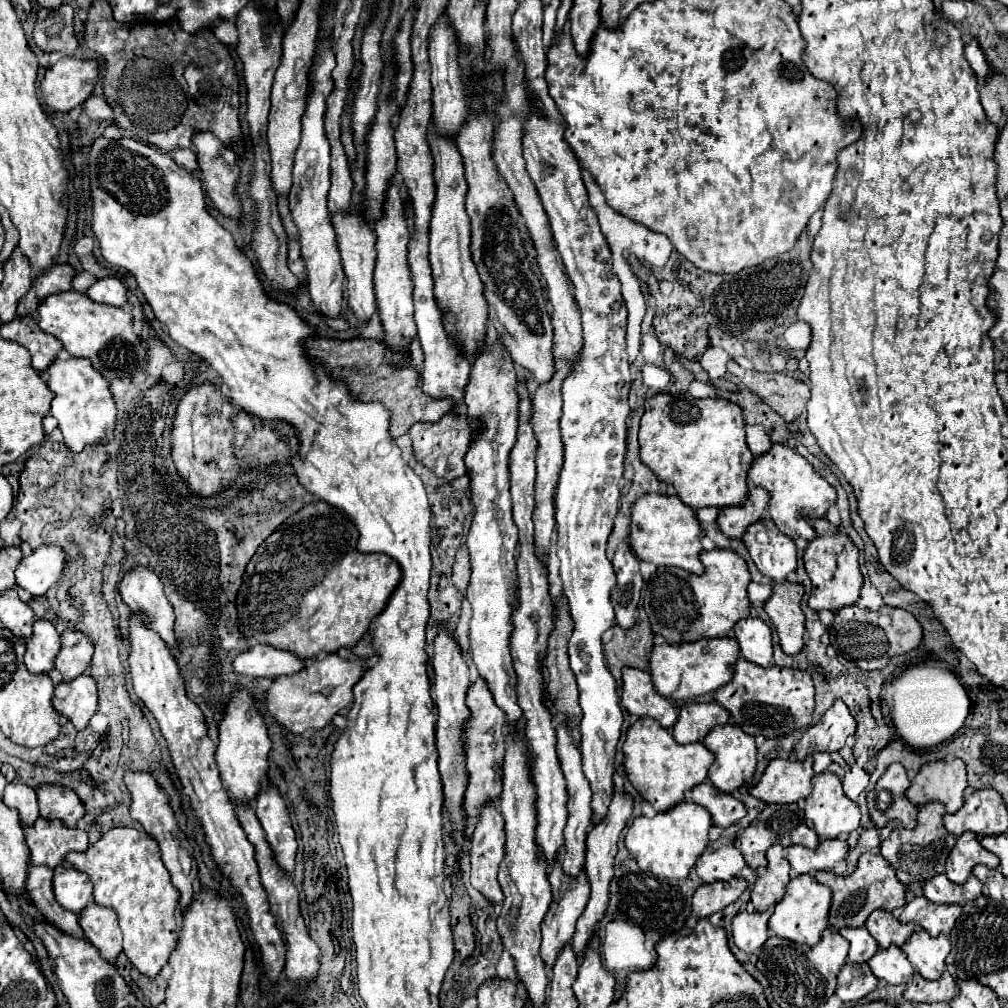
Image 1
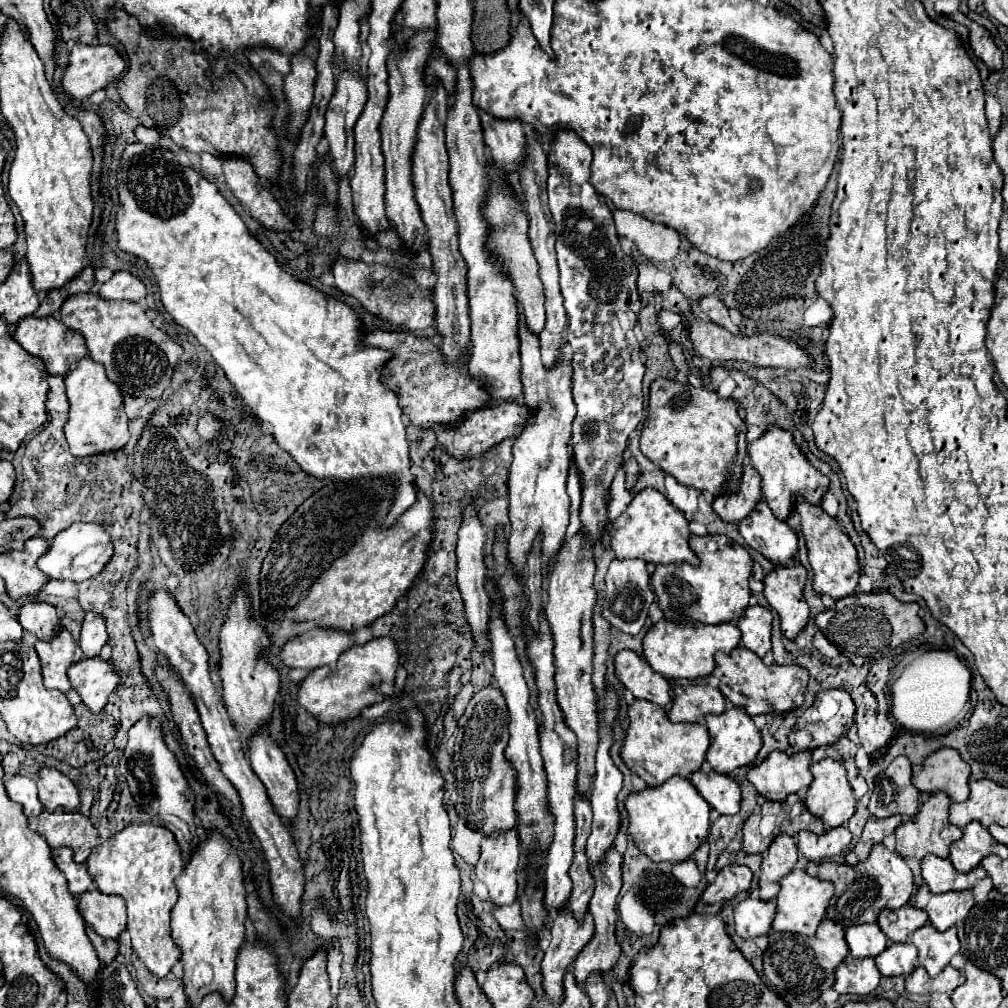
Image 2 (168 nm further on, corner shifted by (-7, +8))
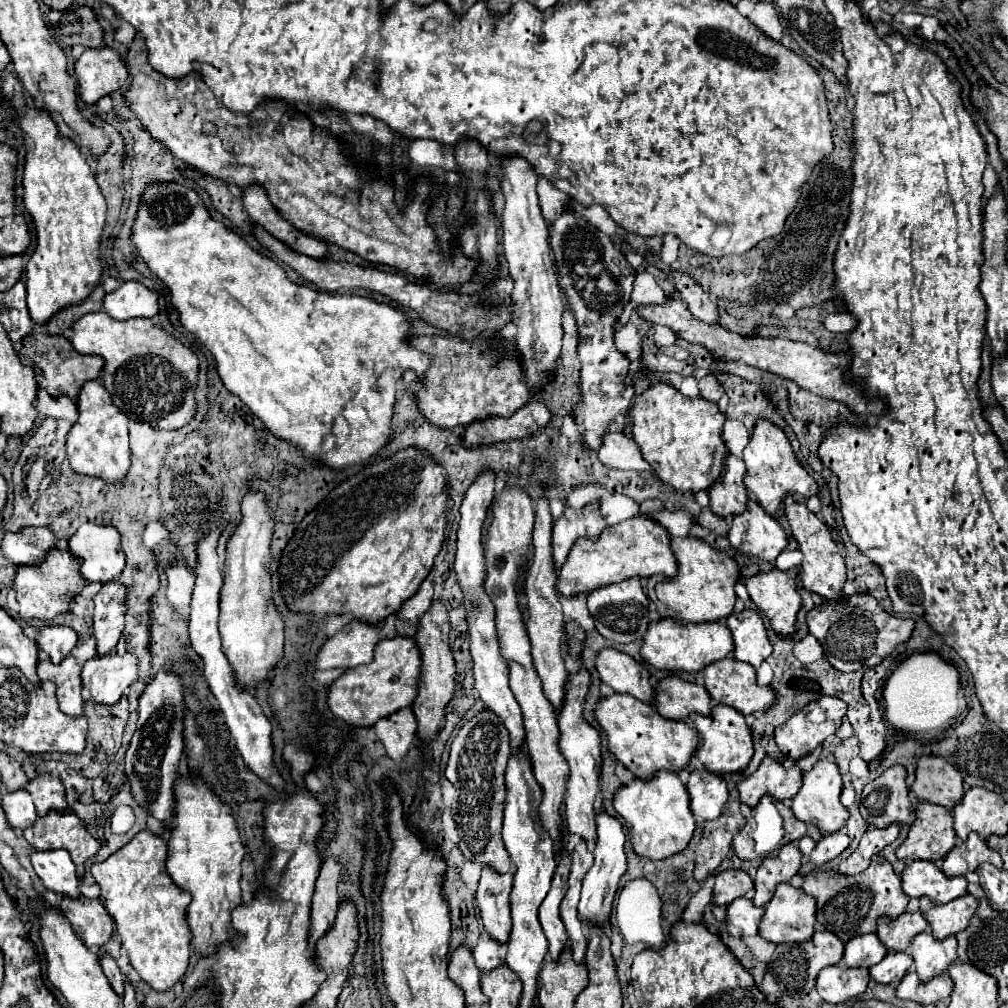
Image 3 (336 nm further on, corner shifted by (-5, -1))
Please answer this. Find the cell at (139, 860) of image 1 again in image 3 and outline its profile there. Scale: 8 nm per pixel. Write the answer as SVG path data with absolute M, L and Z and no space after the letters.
M140 831L128 845L124 845L120 851L110 855L106 861L94 863L90 869L96 883L102 889L100 899L116 923L116 931L122 939L122 947L128 951L130 965L156 991L168 991L182 981L192 953L190 947L192 933L186 923L186 909L192 901L192 895L180 889L176 883L172 883L166 871L166 853L168 853L168 845L162 837L150 831Z

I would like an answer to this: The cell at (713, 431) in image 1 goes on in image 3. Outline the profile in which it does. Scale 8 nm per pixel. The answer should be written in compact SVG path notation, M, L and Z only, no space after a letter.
M666 383L648 387L634 399L630 411L632 437L640 445L644 459L656 471L656 475L678 491L700 491L712 485L708 473L718 453L726 457L722 441L722 425L726 417L718 411L718 405L702 397L684 397L678 389Z

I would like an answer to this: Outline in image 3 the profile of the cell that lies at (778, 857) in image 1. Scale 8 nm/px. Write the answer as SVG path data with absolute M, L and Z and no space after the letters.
M796 843L782 847L776 857L764 859L754 877L756 895L752 903L758 907L764 907L774 895L774 887L778 883L790 883L790 877L798 873L800 865L802 865L802 853L796 847Z

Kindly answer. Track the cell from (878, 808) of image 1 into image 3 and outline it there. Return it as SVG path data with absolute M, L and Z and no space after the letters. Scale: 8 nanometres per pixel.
M894 765L864 787L860 799L860 815L870 827L914 823L916 813L910 801L910 789L906 787L904 779L906 769L902 765Z

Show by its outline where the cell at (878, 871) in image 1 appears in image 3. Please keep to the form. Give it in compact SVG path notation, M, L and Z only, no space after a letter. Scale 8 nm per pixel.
M874 855L870 859L870 867L854 877L846 877L842 873L832 871L812 871L804 875L802 891L816 899L816 923L818 929L830 931L838 935L844 943L854 935L876 933L876 921L882 915L898 917L906 911L908 897L902 893L902 881L894 873L892 865L882 857Z

